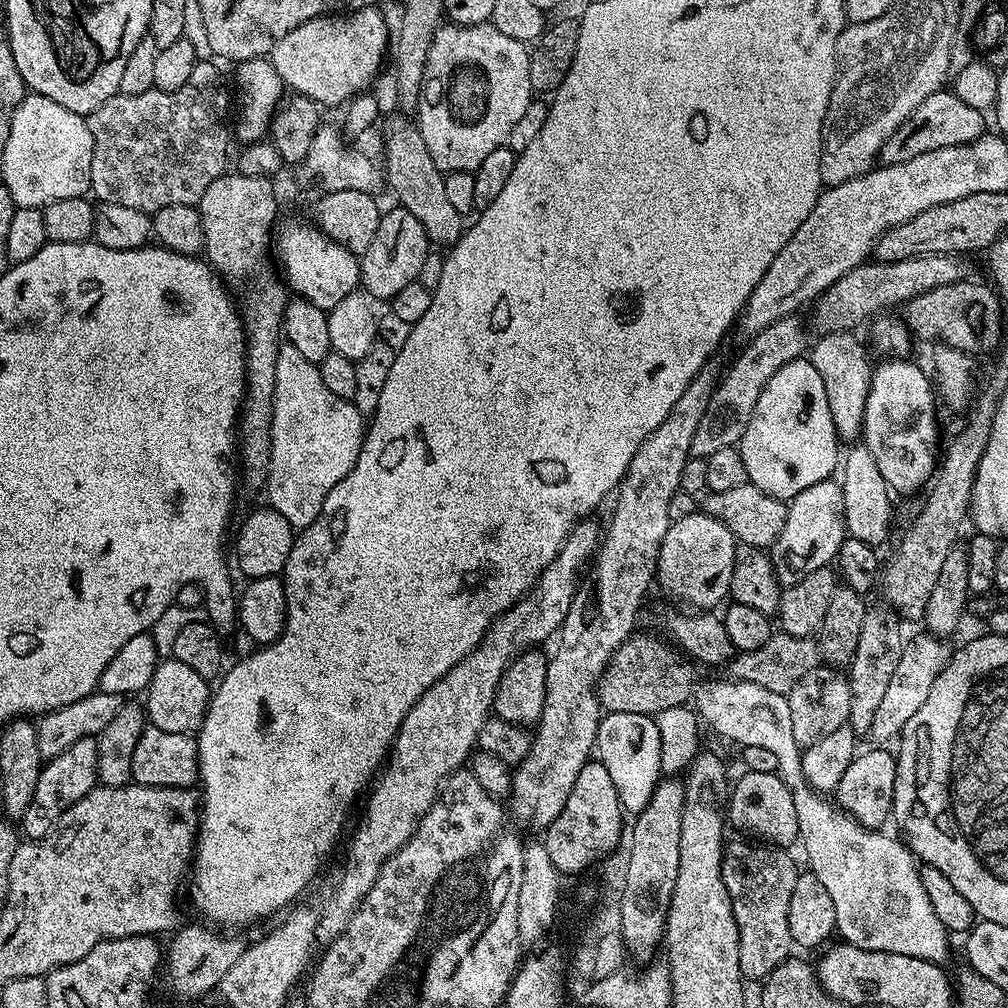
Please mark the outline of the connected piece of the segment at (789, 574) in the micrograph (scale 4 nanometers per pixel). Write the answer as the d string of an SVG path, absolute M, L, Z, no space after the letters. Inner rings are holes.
M829 478L806 486L802 494L792 497L786 526L782 526L782 534L778 534L770 549L772 565L781 585L793 584L806 578L806 574L814 574L814 570L829 567L840 553L844 539L844 491L840 488L840 480Z

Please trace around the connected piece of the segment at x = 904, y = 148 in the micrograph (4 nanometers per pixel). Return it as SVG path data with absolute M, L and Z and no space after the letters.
M941 90L930 94L906 122L886 138L878 157L881 165L897 164L898 162L910 162L910 158L918 158L918 154L926 154L930 150L942 150L946 146L958 146L969 144L978 137L985 135L985 113L972 106L966 105L952 90Z

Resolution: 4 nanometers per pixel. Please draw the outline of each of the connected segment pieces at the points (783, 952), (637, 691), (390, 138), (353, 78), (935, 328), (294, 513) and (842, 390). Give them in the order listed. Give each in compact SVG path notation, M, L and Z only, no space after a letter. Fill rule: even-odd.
M737 839L733 844L731 841L724 845L722 882L726 884L740 935L740 975L749 981L760 982L781 962L789 959L791 952L788 951L794 948L788 911L798 867L792 861L792 852L783 847Z
M629 636L612 655L606 670L600 675L600 681L596 683L596 697L600 699L601 709L604 712L629 712L655 717L671 707L687 705L693 699L698 684L696 672L683 655L669 648L652 636Z
M389 115L384 124L384 160L382 168L386 173L386 184L392 187L397 196L399 207L410 210L418 222L422 222L422 230L426 230L429 241L433 245L451 246L460 239L465 227L465 217L448 201L445 173L430 158L430 150L426 150L426 142L422 142L419 127L407 115Z
M362 8L346 16L329 14L318 16L310 22L286 34L281 41L276 42L268 55L268 59L282 78L285 87L292 89L297 95L311 98L321 107L341 107L352 97L363 93L373 82L382 62L382 56L387 53L390 44L390 28L383 14L374 8Z
M969 278L950 282L950 286L938 286L938 290L930 290L926 294L918 294L903 305L902 319L917 341L934 340L958 351L976 354L979 348L988 352L1001 343L1004 309L1005 305L988 284L979 284L975 278Z
M281 343L280 353L274 366L274 398L272 399L272 445L268 459L268 478L266 481L267 503L294 530L302 530L318 518L322 510L322 502L326 502L326 494L350 474L354 462L358 462L358 454L362 450L362 442L366 431L366 416L360 413L353 401L338 398L322 382L319 367L306 362L305 356L294 350L290 343Z
M825 332L820 341L810 348L810 359L814 370L822 377L826 386L826 402L830 402L830 418L834 418L834 430L841 441L847 442L861 435L864 430L866 398L870 394L873 361L868 361L868 352L852 332Z

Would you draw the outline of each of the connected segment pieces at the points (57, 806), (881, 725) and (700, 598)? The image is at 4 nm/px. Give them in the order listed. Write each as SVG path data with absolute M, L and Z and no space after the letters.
M87 736L78 742L74 742L74 746L70 746L70 750L58 754L58 758L47 761L41 767L38 786L34 790L34 798L28 809L24 811L22 821L25 837L28 840L43 840L44 837L49 836L52 833L52 827L62 818L62 814L66 810L70 810L70 806L77 804L87 792L97 787L97 766L96 741L93 737Z
M923 634L907 641L902 650L902 658L898 658L898 667L894 669L894 675L890 677L890 687L882 693L882 703L874 714L874 722L869 726L867 735L876 739L875 743L880 746L887 745L887 740L895 741L900 731L918 714L922 702L930 695L930 686L942 674L942 670L948 665L950 648L945 641L935 634Z
M703 510L686 514L686 518L672 521L666 530L666 538L662 538L662 546L658 550L656 563L656 580L676 600L684 604L693 604L696 610L712 610L715 604L723 605L730 590L730 574L734 574L734 550L738 541L730 530L718 522L718 518L706 515Z

